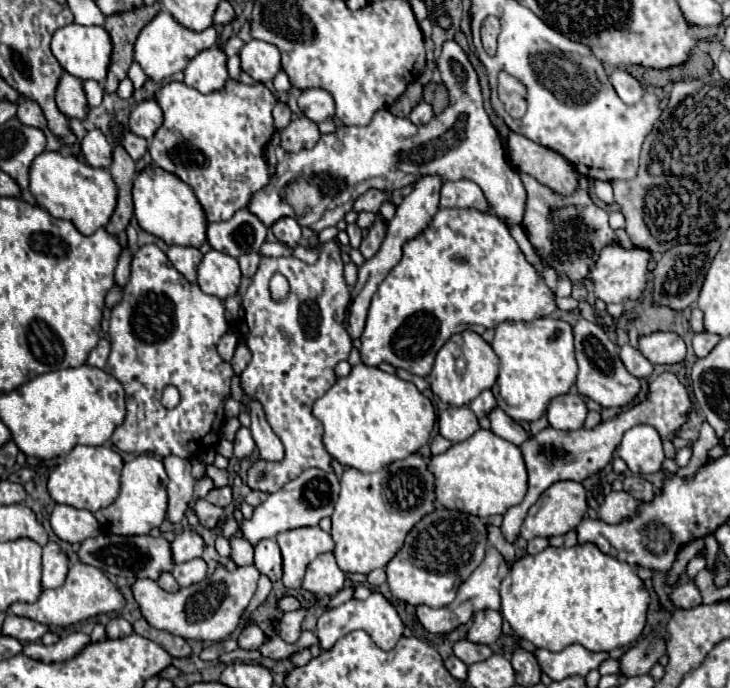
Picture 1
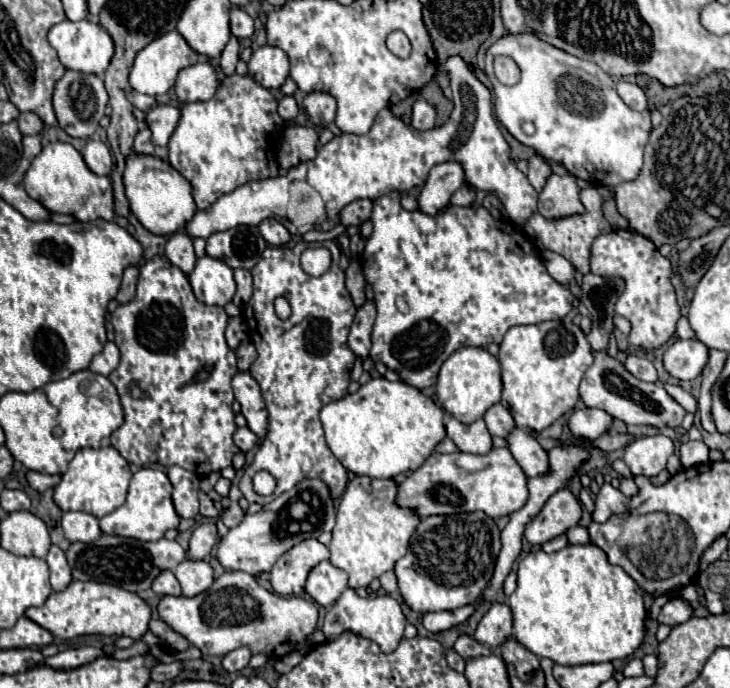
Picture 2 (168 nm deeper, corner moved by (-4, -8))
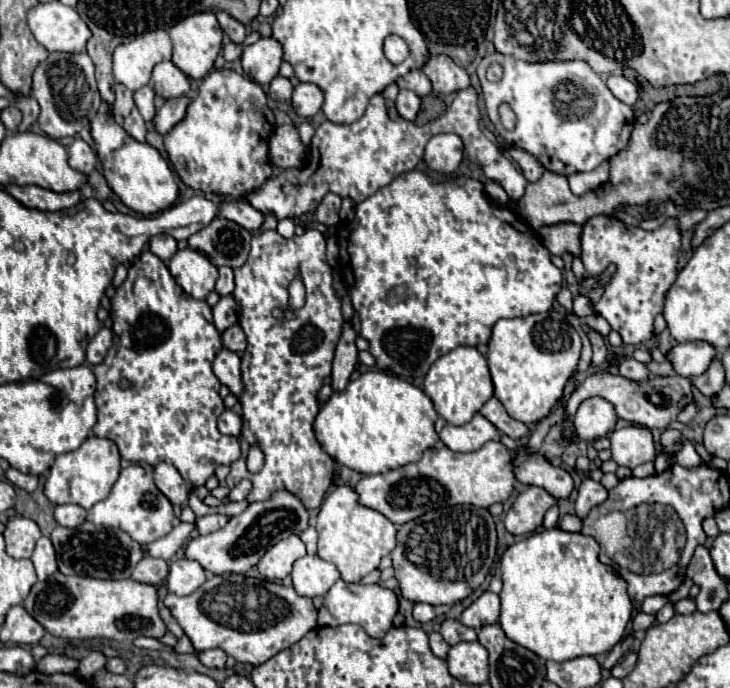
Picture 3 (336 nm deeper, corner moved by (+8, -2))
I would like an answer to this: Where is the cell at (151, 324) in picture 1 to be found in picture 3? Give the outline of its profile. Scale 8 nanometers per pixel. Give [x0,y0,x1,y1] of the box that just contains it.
[94,251,240,487]

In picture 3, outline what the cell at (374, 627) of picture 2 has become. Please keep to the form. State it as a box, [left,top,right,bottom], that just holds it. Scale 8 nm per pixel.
[318,579,398,639]

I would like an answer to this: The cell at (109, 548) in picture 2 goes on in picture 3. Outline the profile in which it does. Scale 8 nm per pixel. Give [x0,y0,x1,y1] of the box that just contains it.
[50,523,146,579]

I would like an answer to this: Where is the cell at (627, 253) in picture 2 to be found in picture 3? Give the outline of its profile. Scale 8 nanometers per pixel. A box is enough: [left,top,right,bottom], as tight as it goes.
[580,215,680,345]

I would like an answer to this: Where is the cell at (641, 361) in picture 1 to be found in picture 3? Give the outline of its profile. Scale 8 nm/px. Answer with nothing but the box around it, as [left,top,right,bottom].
[618,357,650,381]

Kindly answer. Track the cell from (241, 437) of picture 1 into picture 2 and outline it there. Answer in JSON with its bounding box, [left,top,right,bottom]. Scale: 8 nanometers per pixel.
[234,427,258,453]

